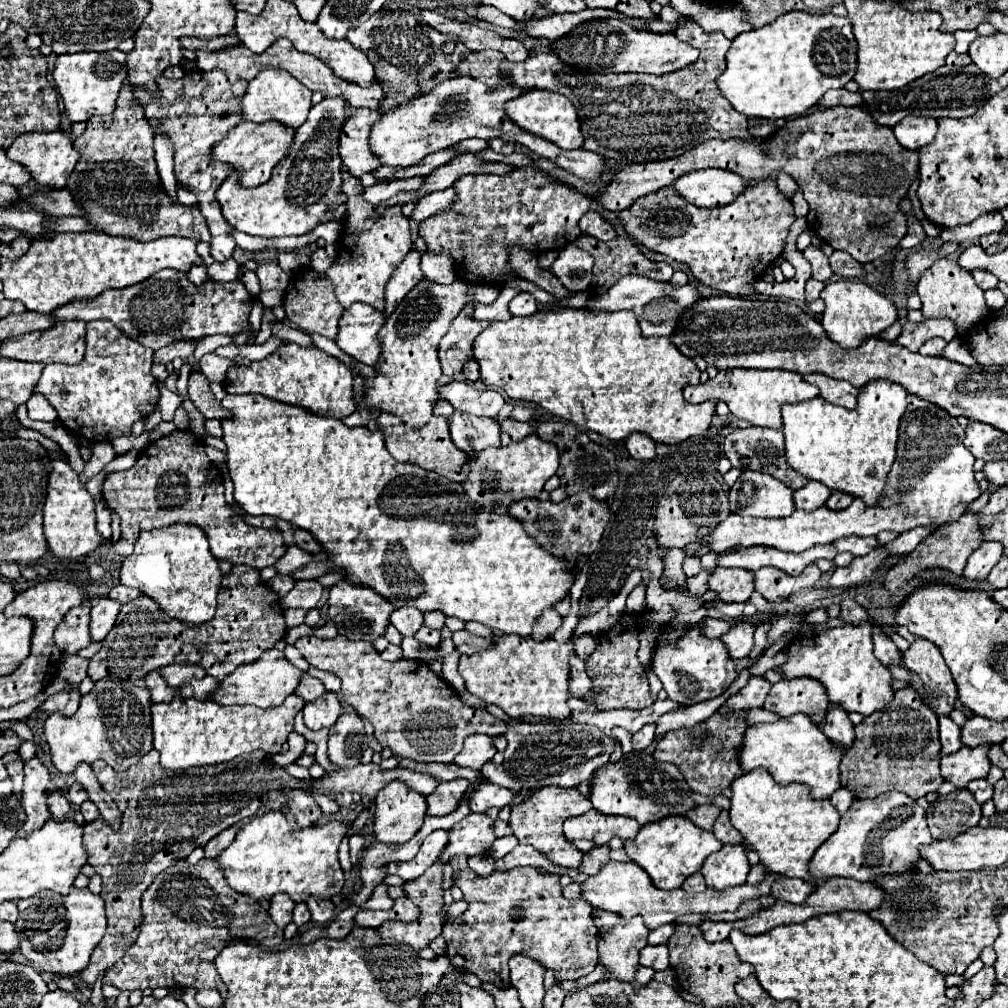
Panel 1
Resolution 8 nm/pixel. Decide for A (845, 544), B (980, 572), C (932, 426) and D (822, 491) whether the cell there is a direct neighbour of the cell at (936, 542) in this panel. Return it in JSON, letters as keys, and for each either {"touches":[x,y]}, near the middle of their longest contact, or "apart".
{"A":"apart","B":{"touches":[970,555]},"C":{"touches":[950,522]},"D":"apart"}

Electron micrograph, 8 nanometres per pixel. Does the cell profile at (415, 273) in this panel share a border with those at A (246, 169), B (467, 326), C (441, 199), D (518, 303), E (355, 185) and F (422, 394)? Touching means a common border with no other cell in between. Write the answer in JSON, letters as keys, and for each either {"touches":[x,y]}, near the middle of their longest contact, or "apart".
{"A":"apart","B":"apart","C":"apart","D":"apart","E":{"touches":[391,276]},"F":{"touches":[405,295]}}

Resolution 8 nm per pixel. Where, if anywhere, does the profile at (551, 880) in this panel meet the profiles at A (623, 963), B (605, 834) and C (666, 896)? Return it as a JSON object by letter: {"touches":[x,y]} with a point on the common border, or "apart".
{"A":{"touches":[597,948]},"B":"apart","C":{"touches":[587,903]}}

